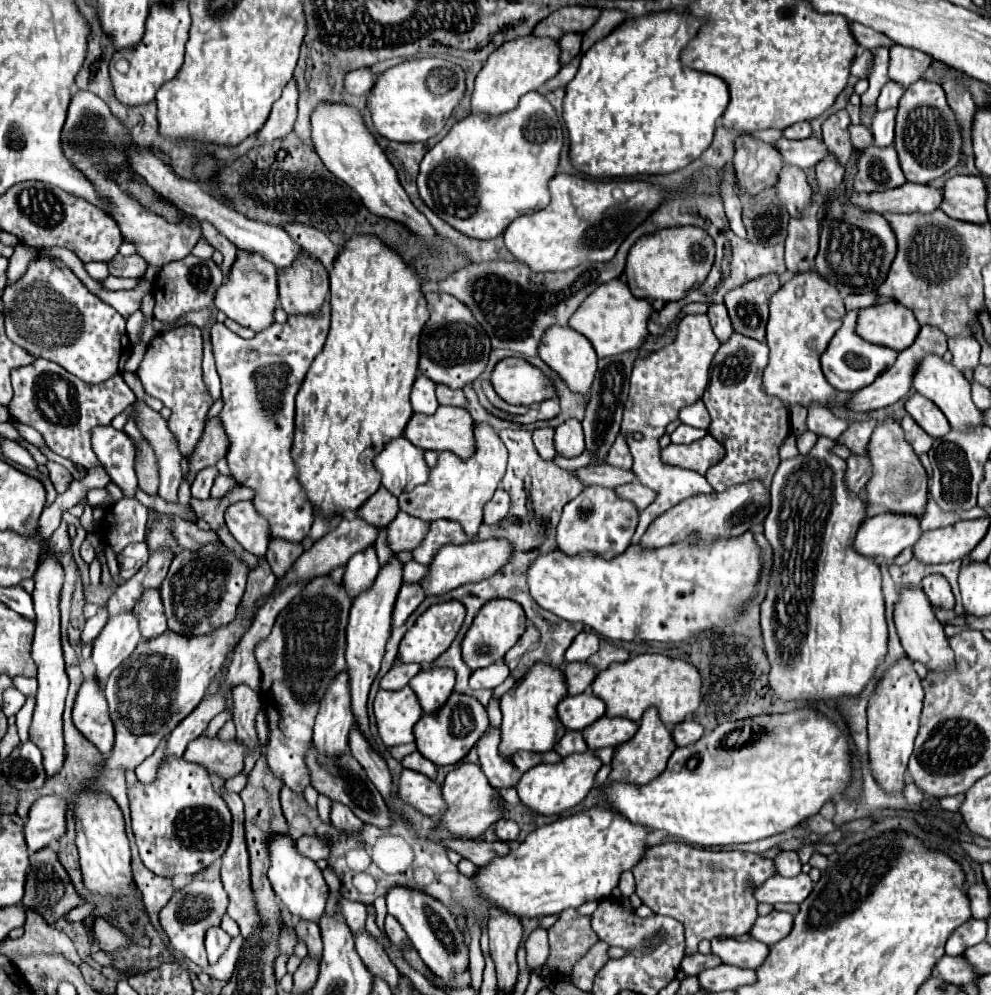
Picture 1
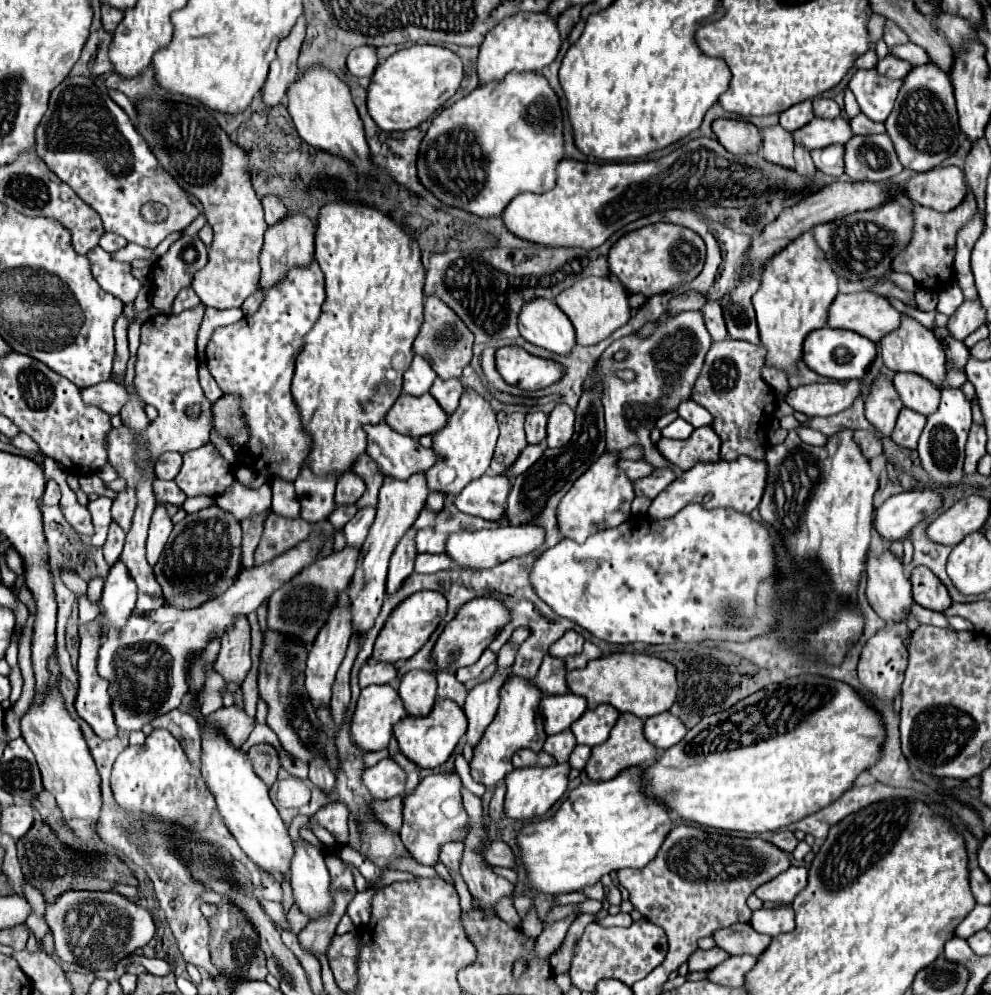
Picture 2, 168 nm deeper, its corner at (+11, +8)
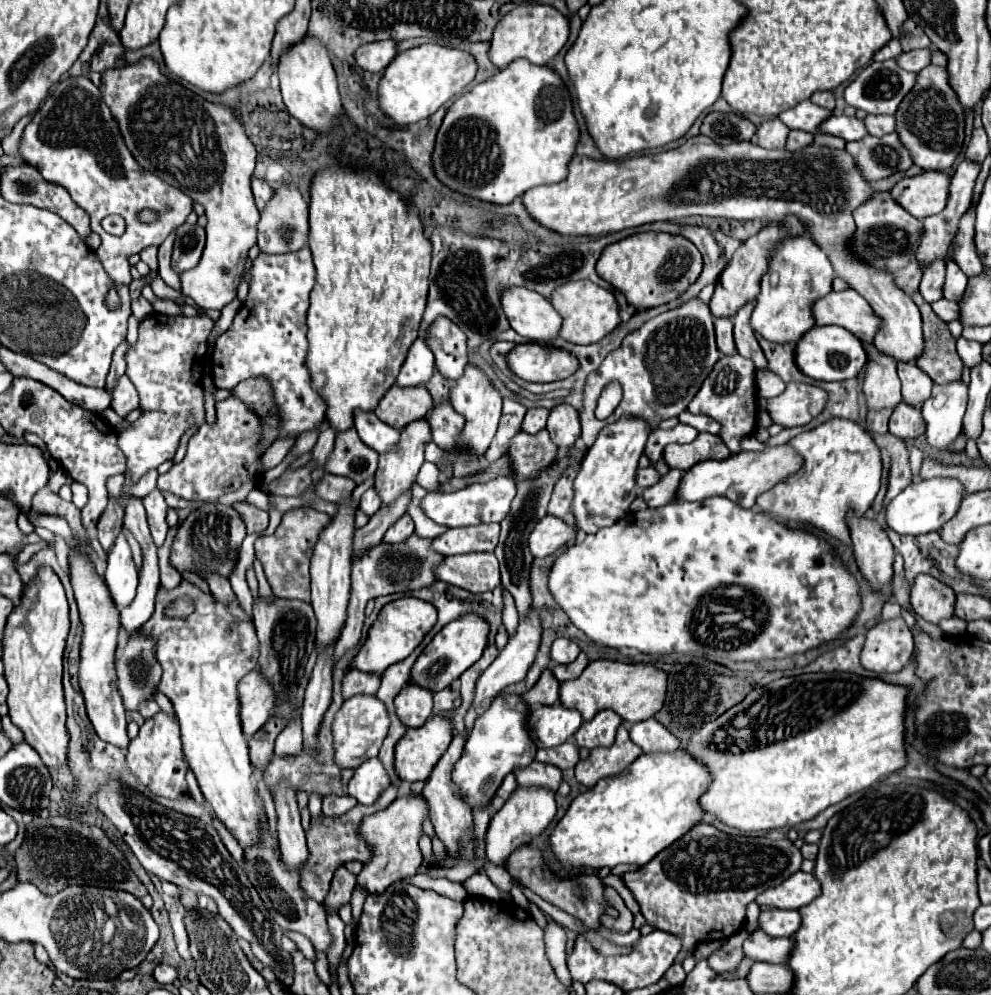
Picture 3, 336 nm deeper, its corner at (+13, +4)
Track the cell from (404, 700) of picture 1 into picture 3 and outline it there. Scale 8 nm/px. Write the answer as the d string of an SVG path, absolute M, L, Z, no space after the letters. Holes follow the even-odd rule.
M356 695L344 701L332 723L332 737L334 737L334 751L336 751L334 763L340 769L356 769L364 761L376 757L384 737L388 735L388 727L390 727L390 719L388 719L386 707L376 697Z

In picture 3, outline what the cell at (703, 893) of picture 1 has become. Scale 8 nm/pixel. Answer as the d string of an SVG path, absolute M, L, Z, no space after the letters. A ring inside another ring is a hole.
M702 823L694 827L686 837L678 839L662 853L658 853L650 863L642 865L638 871L624 873L624 883L634 893L636 901L640 903L642 915L654 929L662 929L682 937L682 951L676 963L682 963L692 947L706 941L724 941L738 933L744 927L746 907L752 903L758 893L780 885L792 873L796 873L802 865L800 849L786 837L772 841L768 837L744 837L744 835L728 835L718 831L714 825Z

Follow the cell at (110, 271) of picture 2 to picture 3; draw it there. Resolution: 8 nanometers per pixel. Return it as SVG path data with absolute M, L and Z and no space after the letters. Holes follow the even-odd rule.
M68 77L58 85L54 95L26 125L18 151L26 163L44 173L44 179L68 189L74 203L90 215L92 231L102 237L96 253L108 275L118 283L130 285L132 281L128 263L132 253L140 253L148 245L160 245L192 211L188 195L138 167L124 145L110 109L100 97L100 89L88 77ZM146 207L158 213L156 221L148 225L138 219L138 213ZM112 213L122 215L126 221L126 231L120 237L106 233L100 225Z

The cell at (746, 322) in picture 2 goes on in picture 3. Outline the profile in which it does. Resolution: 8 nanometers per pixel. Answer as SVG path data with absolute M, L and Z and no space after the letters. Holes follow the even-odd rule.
M748 303L732 319L734 321L734 341L736 341L736 349L738 349L740 355L750 359L756 365L756 369L764 369L766 367L766 357L762 355L762 349L760 349L760 345L754 337L752 327L750 327L752 309L754 309L754 303Z

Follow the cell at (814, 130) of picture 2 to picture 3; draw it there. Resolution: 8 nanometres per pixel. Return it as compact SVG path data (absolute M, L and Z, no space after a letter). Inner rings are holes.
M832 115L826 123L820 125L820 133L830 133L830 135L838 135L844 141L858 141L862 137L868 135L866 125L862 119L858 117L836 117Z

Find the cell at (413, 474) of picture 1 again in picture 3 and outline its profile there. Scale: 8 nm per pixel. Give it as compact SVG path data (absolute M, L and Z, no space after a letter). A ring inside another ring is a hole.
M354 411L354 427L360 439L378 453L386 453L398 443L400 431L382 423L372 411Z

